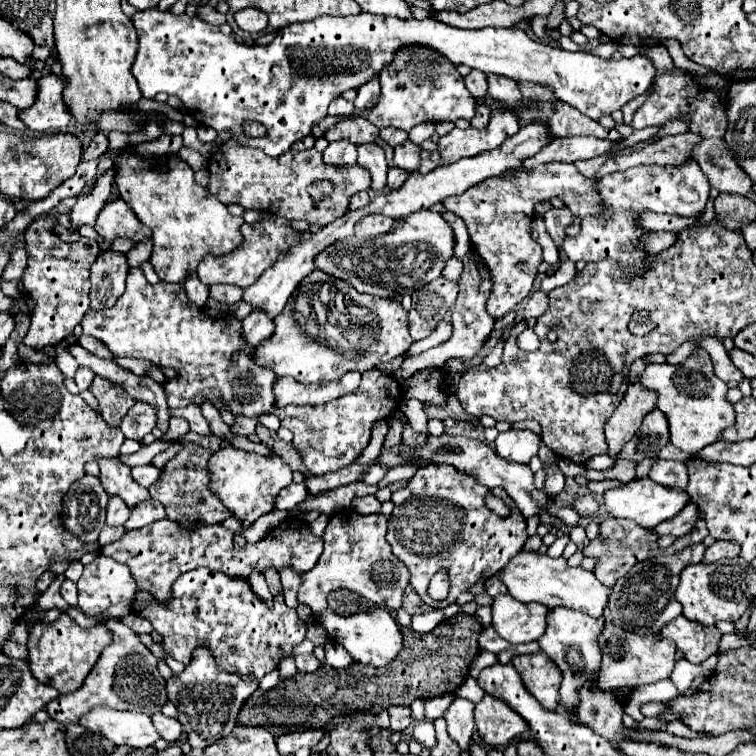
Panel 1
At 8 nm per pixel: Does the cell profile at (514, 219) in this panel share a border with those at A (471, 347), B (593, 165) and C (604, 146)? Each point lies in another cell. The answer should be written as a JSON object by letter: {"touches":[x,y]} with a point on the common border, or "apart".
{"A":{"touches":[491,283]},"B":{"touches":[581,173]},"C":{"touches":[547,163]}}

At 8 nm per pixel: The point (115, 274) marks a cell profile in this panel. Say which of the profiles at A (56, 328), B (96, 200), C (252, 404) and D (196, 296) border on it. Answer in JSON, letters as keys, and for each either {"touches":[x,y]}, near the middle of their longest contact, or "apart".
{"A":{"touches":[89,279]},"B":"apart","C":{"touches":[118,296]},"D":"apart"}

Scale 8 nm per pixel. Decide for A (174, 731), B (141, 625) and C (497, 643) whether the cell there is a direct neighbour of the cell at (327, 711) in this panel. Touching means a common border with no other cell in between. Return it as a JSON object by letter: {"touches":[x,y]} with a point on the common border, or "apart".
{"A":"apart","B":"apart","C":{"touches":[478,638]}}

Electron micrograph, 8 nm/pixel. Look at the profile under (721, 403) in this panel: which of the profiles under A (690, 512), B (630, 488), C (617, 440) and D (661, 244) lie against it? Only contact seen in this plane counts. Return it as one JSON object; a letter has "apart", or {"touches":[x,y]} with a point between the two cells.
{"A":"apart","B":"apart","C":{"touches":[647,387]},"D":"apart"}

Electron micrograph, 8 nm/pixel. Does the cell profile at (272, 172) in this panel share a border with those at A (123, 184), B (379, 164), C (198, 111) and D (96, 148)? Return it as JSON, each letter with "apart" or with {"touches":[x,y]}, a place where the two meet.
{"A":{"touches":[215,197]},"B":{"touches":[368,173]},"C":{"touches":[260,148]},"D":"apart"}

